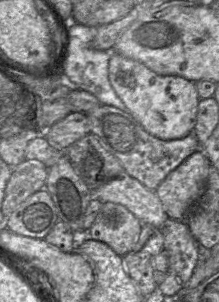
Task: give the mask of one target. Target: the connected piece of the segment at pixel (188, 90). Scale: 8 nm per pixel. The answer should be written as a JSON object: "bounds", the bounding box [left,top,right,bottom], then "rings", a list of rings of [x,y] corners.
{"bounds":[109,52,200,140],"rings":[[[112,52],[109,81],[128,112],[150,135],[161,140],[182,139],[194,132],[200,101],[194,82],[180,76],[159,75],[144,64]]]}

